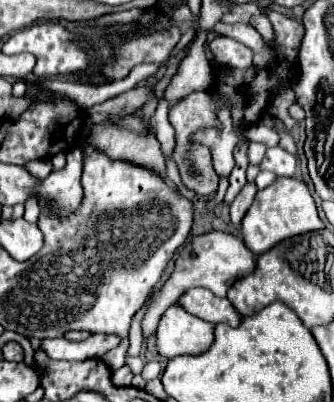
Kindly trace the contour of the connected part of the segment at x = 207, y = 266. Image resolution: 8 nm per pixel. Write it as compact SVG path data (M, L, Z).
M211 231L199 237L193 237L191 243L187 243L179 257L175 259L175 267L173 273L169 275L169 279L163 283L163 287L151 295L149 299L149 309L141 321L141 329L143 329L143 339L149 339L151 335L155 335L157 331L157 323L163 315L163 311L167 307L171 307L173 303L177 303L179 295L185 293L191 287L205 287L209 291L213 291L217 297L225 297L227 289L241 277L249 275L255 267L255 255L245 247L245 243L231 235L231 233L223 233L223 231Z

